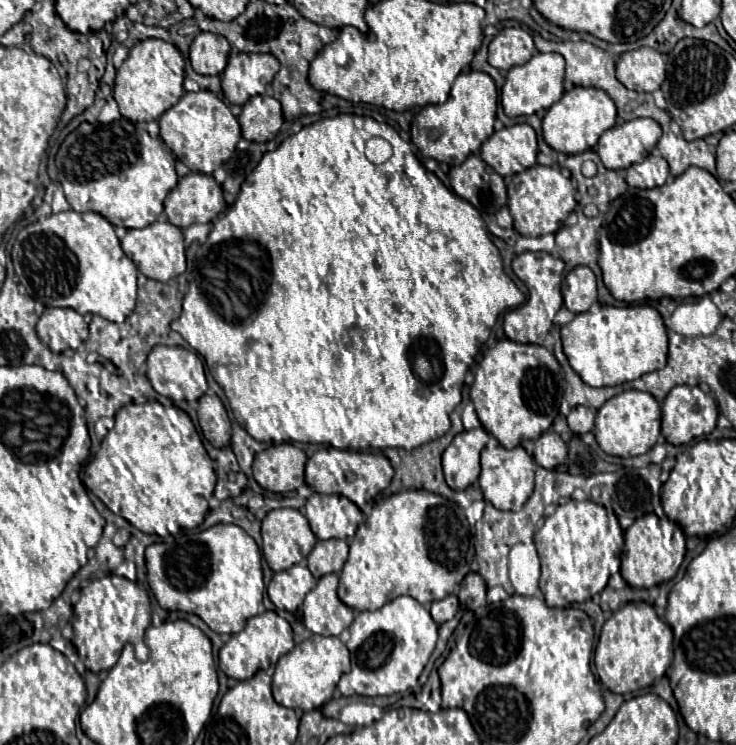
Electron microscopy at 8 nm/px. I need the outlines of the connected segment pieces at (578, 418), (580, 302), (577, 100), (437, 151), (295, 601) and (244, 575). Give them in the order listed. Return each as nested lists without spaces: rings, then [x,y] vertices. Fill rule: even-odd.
[[[577,405],[571,409],[571,413],[567,415],[567,423],[569,423],[569,429],[575,433],[575,435],[583,435],[583,433],[589,433],[593,431],[593,425],[595,425],[595,409],[591,407],[583,407],[583,405]]]
[[[575,267],[563,285],[563,303],[571,313],[585,313],[597,301],[595,273],[589,267]]]
[[[573,87],[565,91],[563,97],[547,109],[543,117],[543,139],[557,153],[565,153],[565,155],[583,153],[599,141],[601,133],[605,133],[615,125],[615,119],[617,119],[615,103],[603,89]]]
[[[463,71],[455,83],[449,89],[449,99],[441,105],[425,105],[419,115],[415,117],[411,125],[411,141],[419,149],[423,157],[435,159],[439,163],[447,165],[461,165],[471,153],[475,153],[481,143],[493,133],[493,123],[495,123],[495,111],[497,111],[497,87],[493,79],[487,73],[481,71]]]
[[[293,565],[291,569],[285,569],[281,573],[275,573],[267,593],[269,599],[277,609],[285,611],[297,611],[303,603],[305,595],[317,585],[315,577],[305,565]]]
[[[217,523],[199,533],[181,535],[181,543],[155,543],[145,549],[147,581],[159,605],[167,611],[199,615],[211,631],[223,635],[239,633],[247,619],[261,614],[266,585],[262,553],[241,527]]]

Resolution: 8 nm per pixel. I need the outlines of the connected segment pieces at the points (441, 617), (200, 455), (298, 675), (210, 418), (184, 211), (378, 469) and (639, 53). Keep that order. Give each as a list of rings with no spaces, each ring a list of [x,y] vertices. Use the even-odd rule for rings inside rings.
[[[449,595],[449,597],[441,599],[441,601],[433,601],[431,607],[429,607],[429,613],[431,613],[433,621],[437,625],[441,625],[441,623],[453,619],[457,609],[459,609],[459,599],[455,595]]]
[[[157,401],[129,403],[121,407],[115,415],[115,427],[103,439],[101,449],[84,468],[84,474],[82,481],[87,490],[101,499],[115,515],[125,517],[133,527],[143,533],[155,533],[161,537],[167,537],[167,530],[175,535],[181,529],[199,527],[209,511],[209,499],[215,489],[213,461],[209,459],[203,443],[199,441],[199,433],[195,431],[193,421],[179,408],[173,405],[166,407]],[[161,419],[169,423],[169,431],[173,431],[177,439],[171,437]]]
[[[311,635],[303,643],[295,645],[293,651],[279,657],[273,673],[273,697],[285,707],[313,711],[331,699],[339,677],[347,671],[347,663],[349,651],[339,641],[339,637]]]
[[[203,395],[199,399],[197,409],[199,425],[203,431],[203,437],[213,447],[227,447],[231,441],[231,423],[227,417],[227,411],[217,395]]]
[[[205,173],[185,175],[165,199],[169,223],[181,229],[193,223],[211,223],[225,207],[221,185]]]
[[[335,447],[319,449],[305,463],[305,481],[317,493],[335,493],[353,501],[365,515],[371,513],[375,495],[389,487],[393,479],[393,467],[389,459],[381,453],[361,453],[361,451],[341,451]]]
[[[651,47],[621,53],[617,61],[617,79],[633,91],[655,91],[665,80],[664,55]]]

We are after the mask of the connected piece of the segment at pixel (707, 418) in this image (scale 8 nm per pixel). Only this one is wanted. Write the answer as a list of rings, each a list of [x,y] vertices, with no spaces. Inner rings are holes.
[[[677,385],[673,387],[663,405],[663,415],[661,415],[661,433],[665,437],[667,443],[671,445],[685,445],[697,437],[709,435],[715,429],[717,423],[717,403],[713,399],[713,395],[701,391],[699,387],[689,387],[689,385]]]

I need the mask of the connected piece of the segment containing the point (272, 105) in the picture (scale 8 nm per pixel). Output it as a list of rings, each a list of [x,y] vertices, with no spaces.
[[[269,95],[251,97],[243,105],[243,111],[239,115],[239,125],[247,141],[255,141],[255,143],[271,141],[283,125],[281,103]]]

